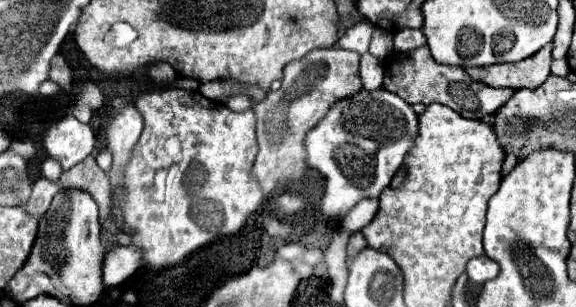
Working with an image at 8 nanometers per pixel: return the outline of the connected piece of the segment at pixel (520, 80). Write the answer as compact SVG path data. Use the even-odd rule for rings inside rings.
M552 43L540 49L536 55L522 59L520 63L492 65L492 67L466 67L464 71L474 79L490 87L512 87L512 89L536 89L550 75Z

